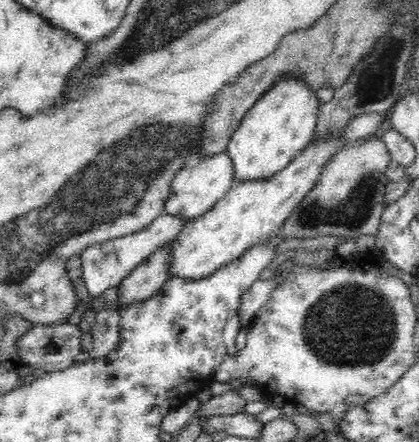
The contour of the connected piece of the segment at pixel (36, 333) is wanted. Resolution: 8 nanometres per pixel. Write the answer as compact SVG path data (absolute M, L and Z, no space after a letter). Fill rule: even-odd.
M69 322L57 325L42 325L34 323L32 329L27 331L16 342L19 358L28 369L40 369L45 372L61 371L70 368L75 363L75 356L81 351L81 338L83 332L78 325Z

